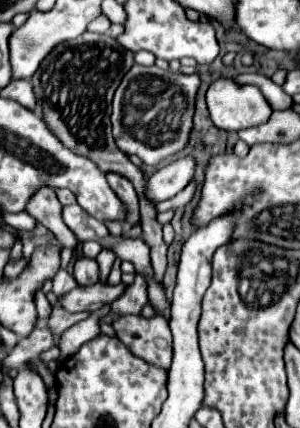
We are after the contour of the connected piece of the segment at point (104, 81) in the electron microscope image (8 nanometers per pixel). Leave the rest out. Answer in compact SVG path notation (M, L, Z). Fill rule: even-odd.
M90 33L64 41L56 45L48 57L40 63L38 71L32 75L30 83L34 87L36 105L40 107L42 121L50 127L50 131L74 153L86 155L98 163L104 173L118 173L134 185L140 199L140 217L142 217L142 239L152 249L154 271L158 271L158 279L164 277L166 271L166 255L168 247L162 239L162 223L156 219L156 203L146 197L146 179L144 173L130 163L130 159L114 147L112 131L110 131L110 103L114 89L122 81L122 75L134 65L134 53L122 47L108 33Z

